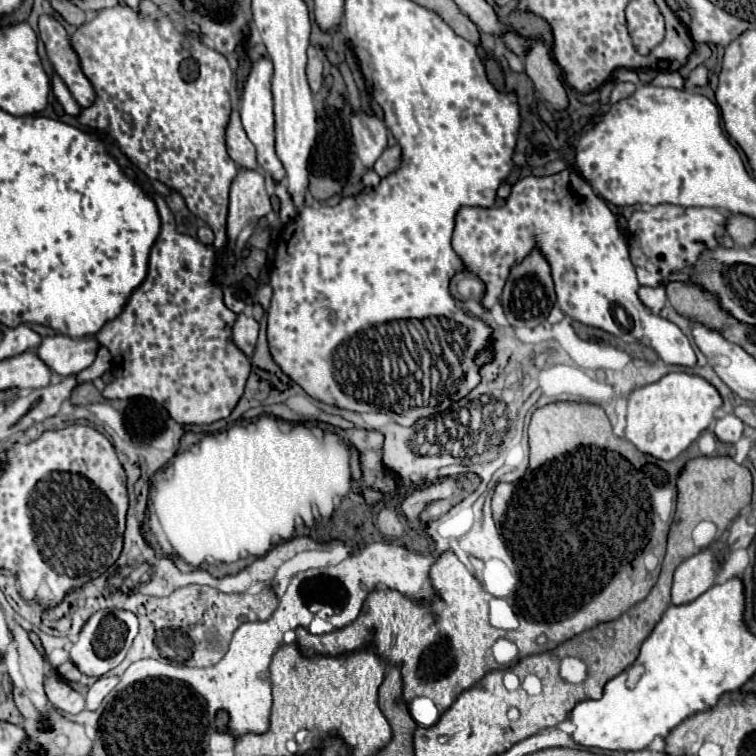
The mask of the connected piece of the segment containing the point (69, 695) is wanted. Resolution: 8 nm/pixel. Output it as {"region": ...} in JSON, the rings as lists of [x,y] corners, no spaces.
{"region":[[[52,676],[46,680],[46,694],[50,698],[50,702],[70,714],[78,714],[82,712],[84,706],[84,696],[80,692],[76,692],[68,682],[64,682],[58,676]]]}

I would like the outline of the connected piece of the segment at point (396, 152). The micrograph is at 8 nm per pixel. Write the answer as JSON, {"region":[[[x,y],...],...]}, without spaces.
{"region":[[[392,146],[392,148],[386,148],[384,154],[378,158],[378,162],[374,164],[374,170],[384,178],[392,172],[396,172],[396,168],[400,166],[400,146]]]}

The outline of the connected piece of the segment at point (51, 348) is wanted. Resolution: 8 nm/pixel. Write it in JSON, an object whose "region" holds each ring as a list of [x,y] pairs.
{"region":[[[56,334],[44,338],[36,352],[50,366],[52,372],[70,376],[88,368],[96,358],[98,348],[100,342],[96,340],[96,336],[70,338],[64,334]]]}

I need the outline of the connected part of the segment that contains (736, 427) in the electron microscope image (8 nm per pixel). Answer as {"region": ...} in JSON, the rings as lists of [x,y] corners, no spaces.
{"region":[[[728,414],[720,420],[716,420],[714,424],[714,434],[720,442],[726,442],[726,444],[736,444],[740,438],[742,438],[742,420],[736,418],[734,414]]]}

